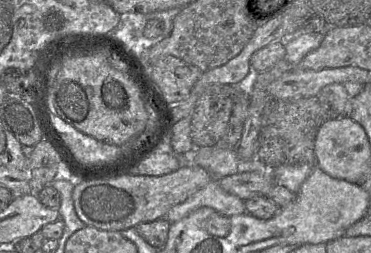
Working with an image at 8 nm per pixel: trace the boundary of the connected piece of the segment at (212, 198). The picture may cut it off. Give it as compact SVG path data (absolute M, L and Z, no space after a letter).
M212 179L187 200L172 207L167 212L165 219L169 223L174 223L202 207L210 207L225 216L240 215L246 212L242 199L224 191L218 181Z

